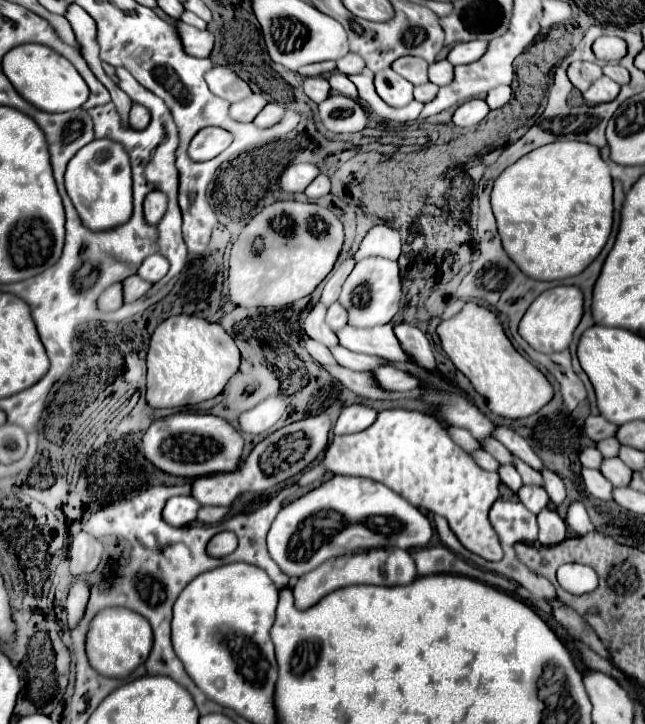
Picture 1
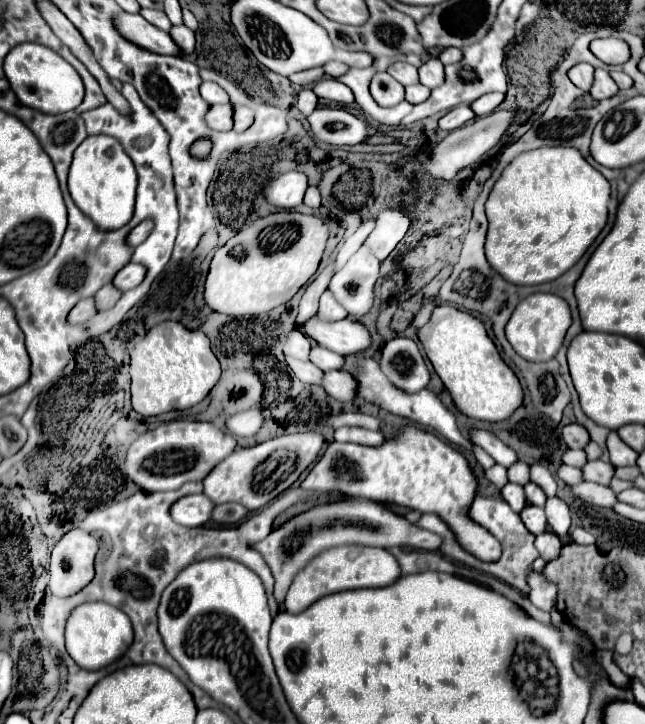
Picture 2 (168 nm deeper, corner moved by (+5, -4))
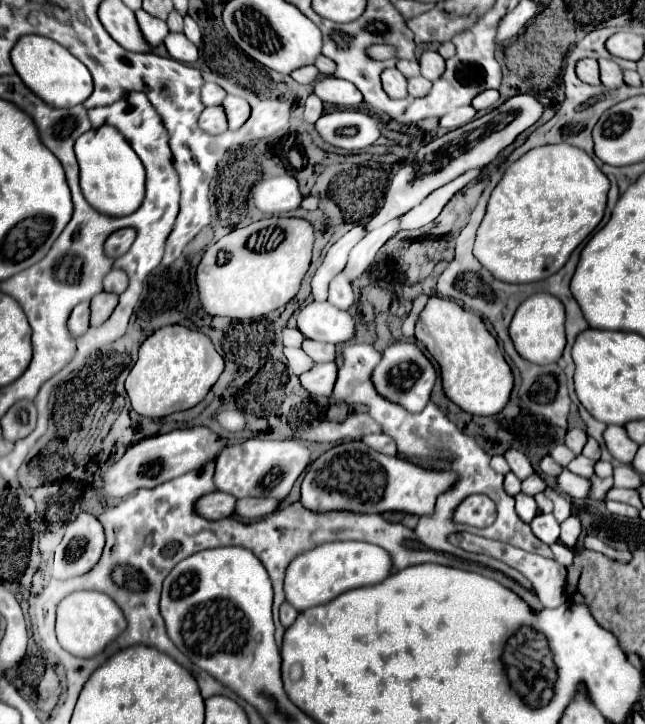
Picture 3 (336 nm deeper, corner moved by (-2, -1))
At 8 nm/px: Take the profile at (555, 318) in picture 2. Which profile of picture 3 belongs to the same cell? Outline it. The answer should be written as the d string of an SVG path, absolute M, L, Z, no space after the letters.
M550 293L530 295L520 305L520 309L516 309L514 319L510 323L510 337L514 341L516 351L524 359L528 359L530 363L536 363L536 365L556 363L564 351L564 345L566 345L564 321L566 321L566 311L564 311L564 305L558 297L554 297Z

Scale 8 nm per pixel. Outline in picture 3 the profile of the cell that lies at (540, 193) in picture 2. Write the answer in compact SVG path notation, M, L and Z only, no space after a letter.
M560 143L530 149L516 163L512 163L500 183L494 187L488 211L476 235L476 259L500 281L506 283L534 283L560 271L570 259L572 251L598 227L604 217L610 181L596 167L586 151Z

